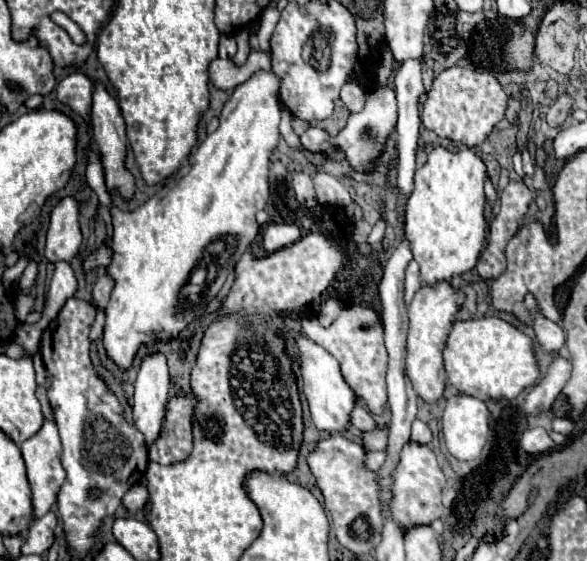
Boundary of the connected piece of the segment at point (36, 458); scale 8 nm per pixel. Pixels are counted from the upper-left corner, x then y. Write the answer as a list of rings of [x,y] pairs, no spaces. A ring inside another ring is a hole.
[[[44,419],[42,427],[38,429],[38,433],[34,433],[28,441],[24,441],[20,445],[20,451],[22,451],[22,457],[26,461],[26,471],[28,471],[28,481],[30,481],[30,487],[32,487],[32,503],[34,503],[34,517],[42,517],[50,511],[50,507],[54,505],[56,501],[56,495],[58,495],[58,489],[60,485],[64,483],[66,479],[66,471],[62,469],[62,463],[60,463],[60,437],[58,437],[58,429],[56,429],[56,423],[54,421],[48,421]]]

